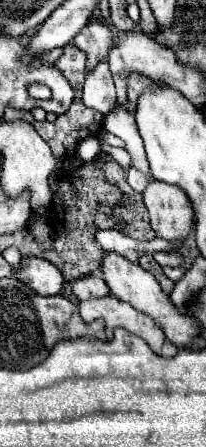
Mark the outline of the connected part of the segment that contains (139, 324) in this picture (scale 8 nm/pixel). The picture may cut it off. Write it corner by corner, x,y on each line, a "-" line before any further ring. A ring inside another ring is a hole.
113,295
81,301
79,313
85,323
91,323
95,319
103,319
107,323
107,337
109,339
113,337
113,331
117,327
123,327
123,329
139,335
157,355
161,353
165,335
155,325
155,321
149,315
137,311
135,307
129,307
129,303
123,303

